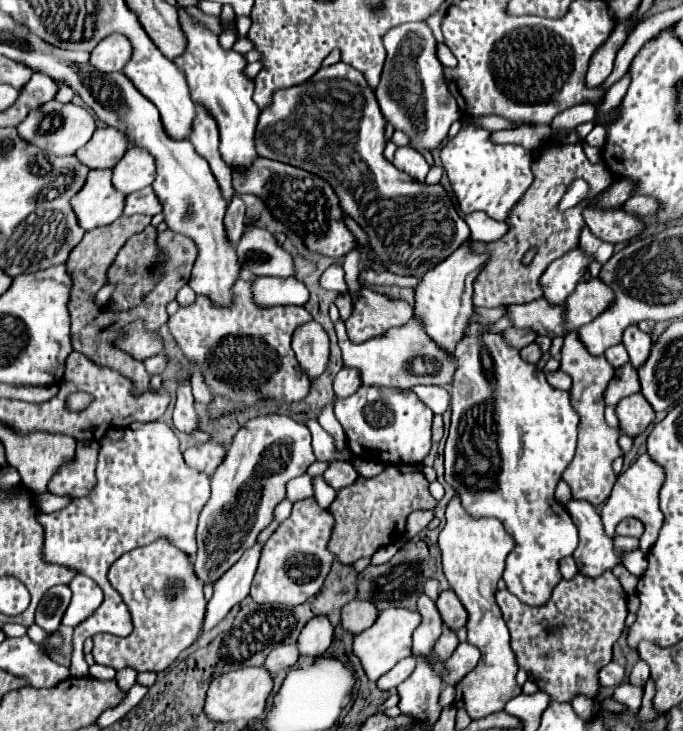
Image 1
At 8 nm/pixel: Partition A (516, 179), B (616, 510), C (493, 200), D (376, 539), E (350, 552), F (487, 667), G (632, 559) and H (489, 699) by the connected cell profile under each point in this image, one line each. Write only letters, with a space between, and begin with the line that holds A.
A C
B
D E
F H
G

